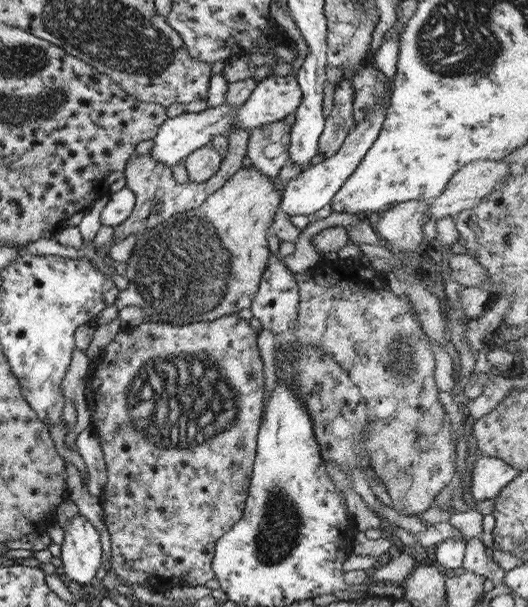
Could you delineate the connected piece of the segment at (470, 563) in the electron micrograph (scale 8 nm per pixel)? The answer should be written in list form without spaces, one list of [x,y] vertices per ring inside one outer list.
[[[480,537],[469,538],[464,545],[462,571],[479,574],[494,584],[501,583],[504,578],[503,569],[485,556],[485,548]]]

